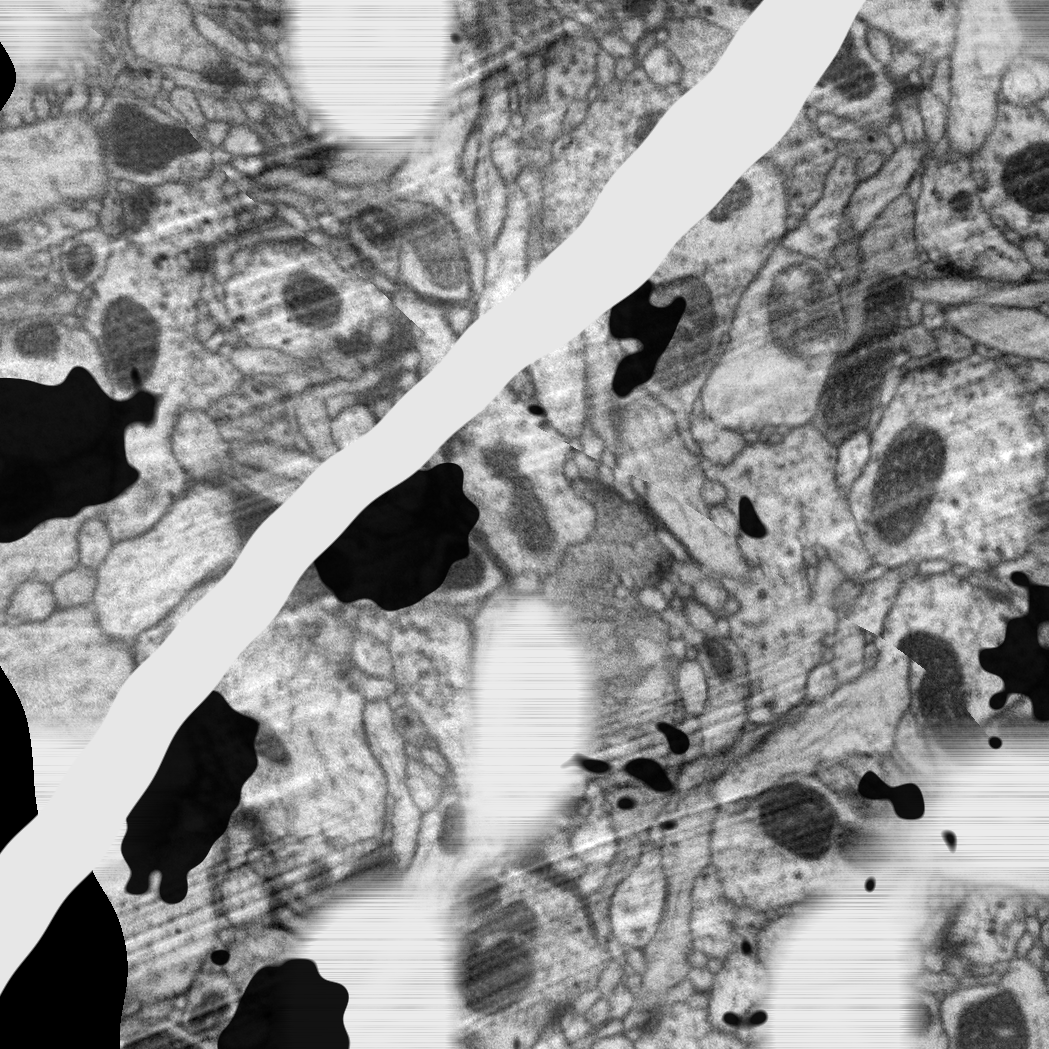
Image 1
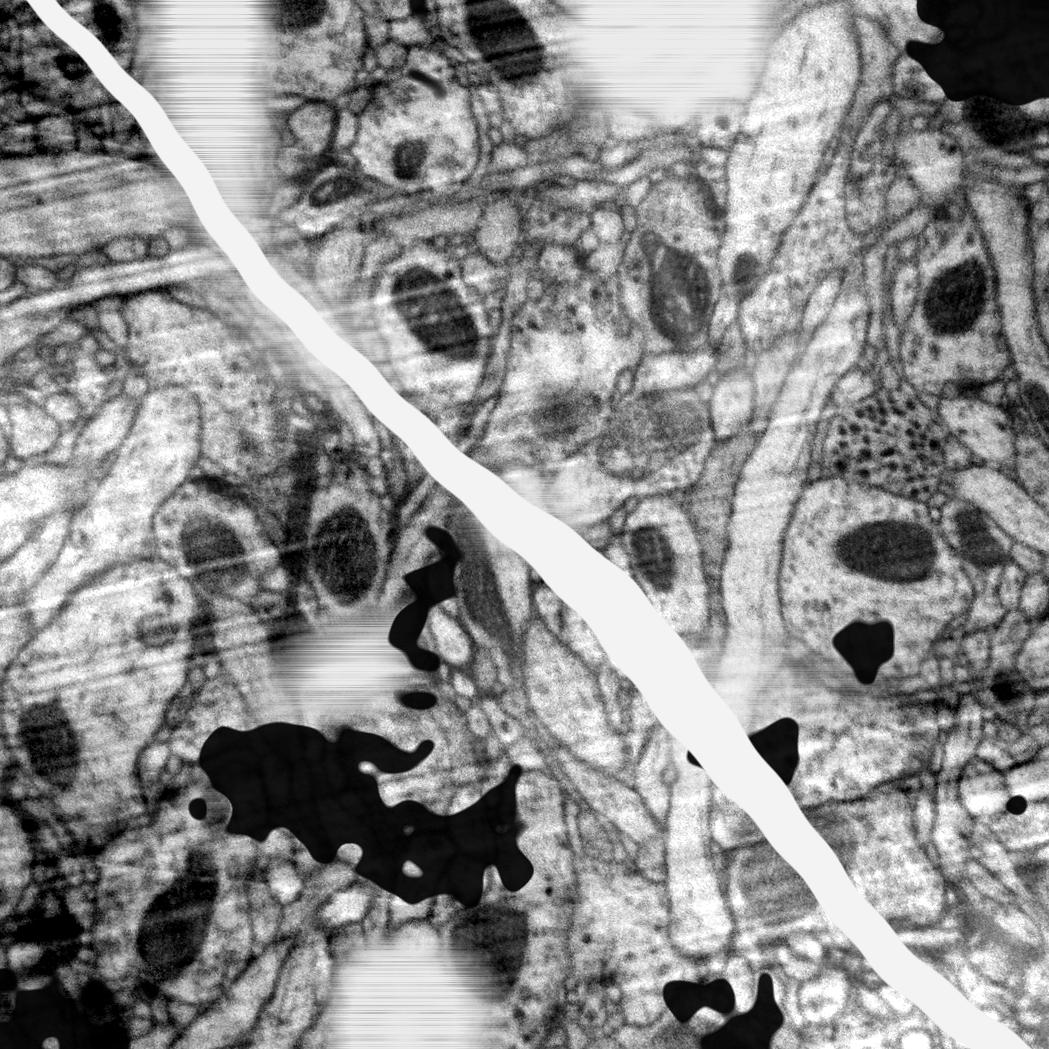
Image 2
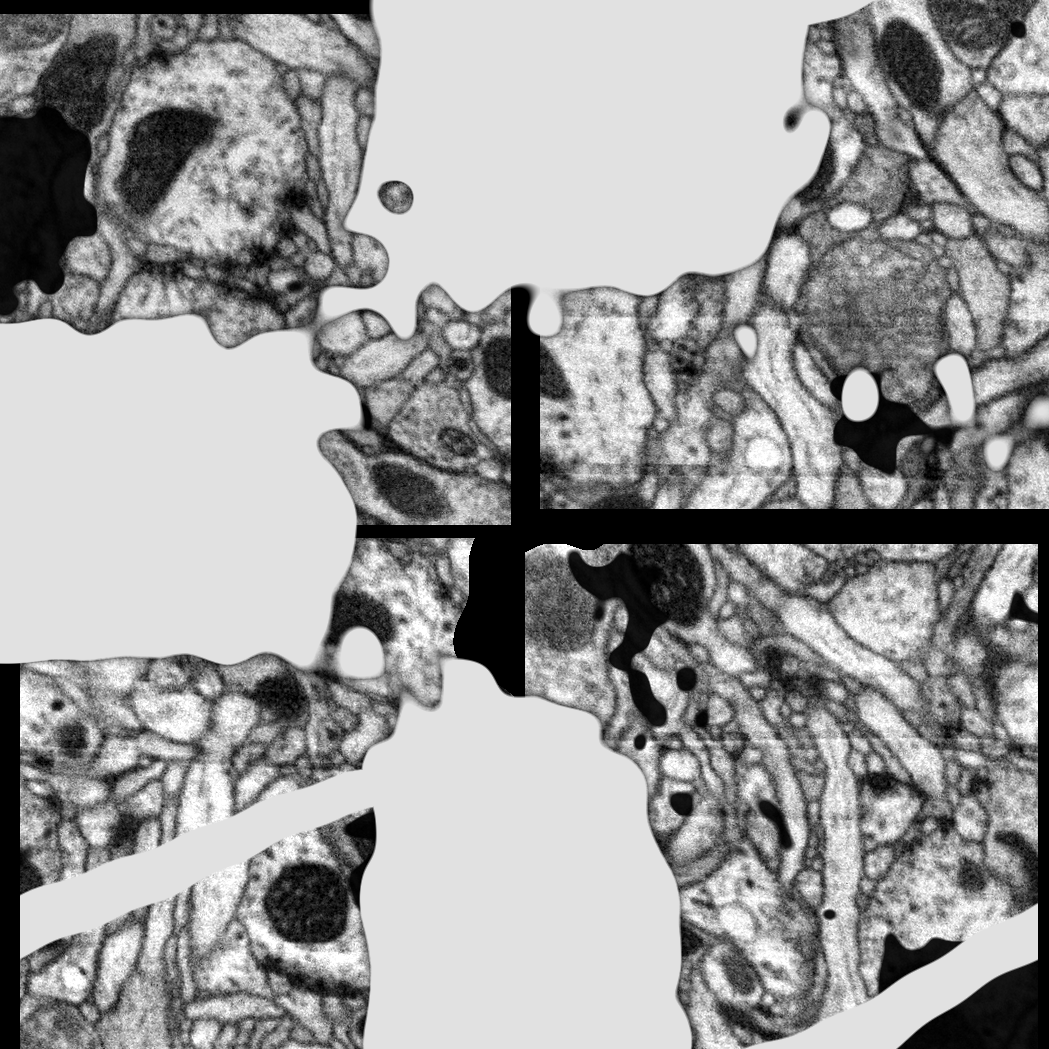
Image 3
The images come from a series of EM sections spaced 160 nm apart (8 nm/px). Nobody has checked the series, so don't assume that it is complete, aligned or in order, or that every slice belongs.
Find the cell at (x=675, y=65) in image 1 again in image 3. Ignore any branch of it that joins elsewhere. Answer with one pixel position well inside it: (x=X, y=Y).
(x=971, y=820)

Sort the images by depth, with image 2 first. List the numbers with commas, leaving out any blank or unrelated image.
2, 3, 1

